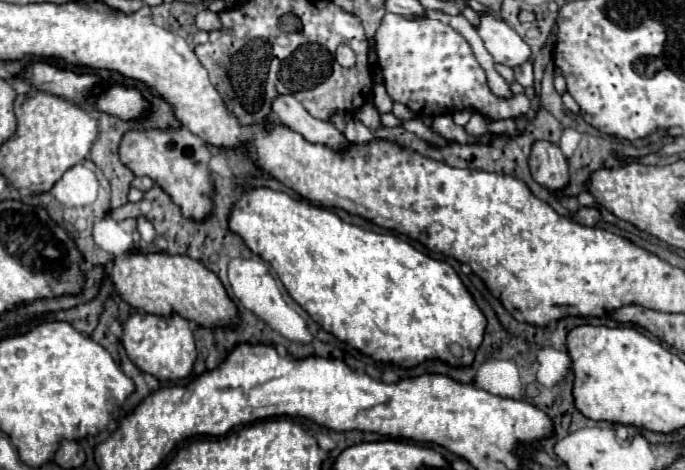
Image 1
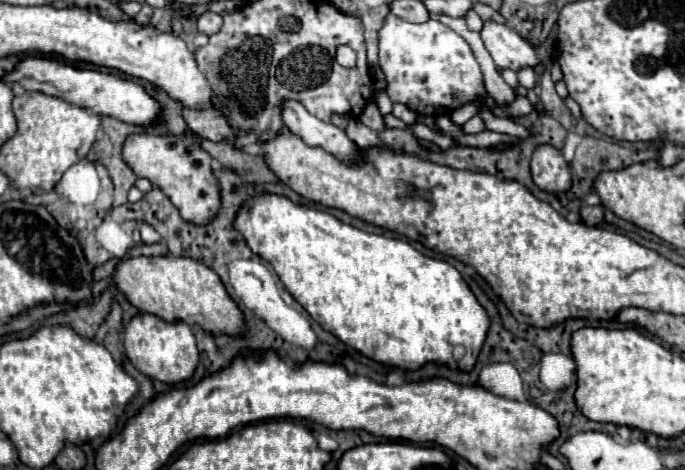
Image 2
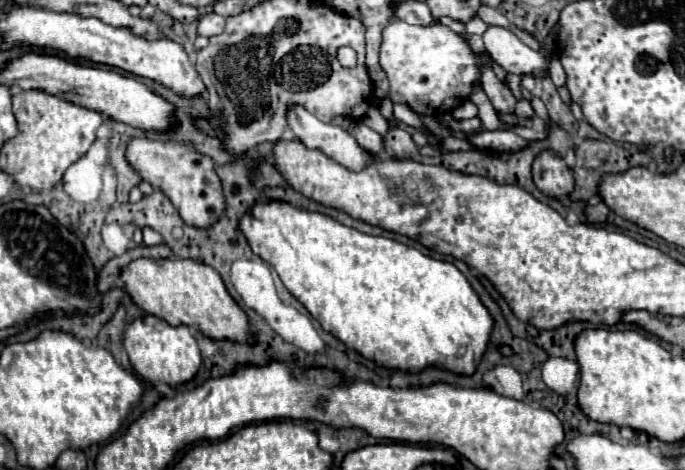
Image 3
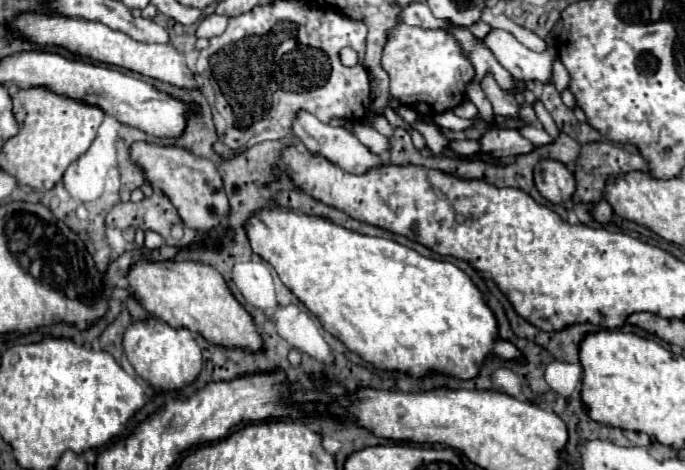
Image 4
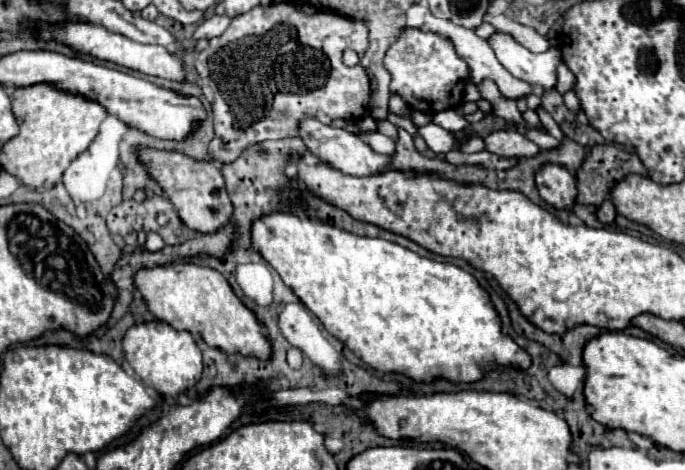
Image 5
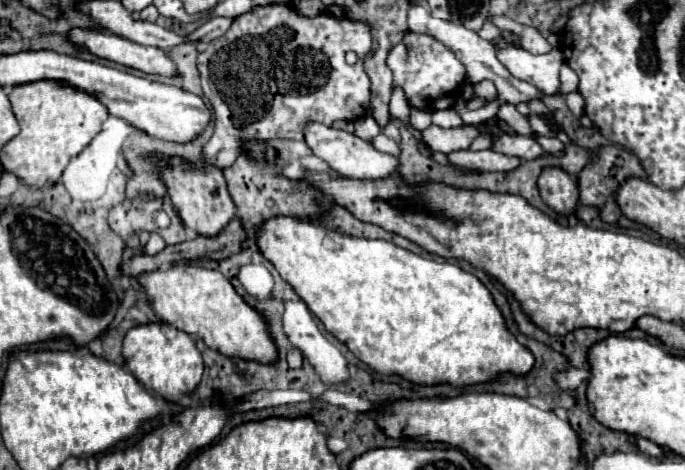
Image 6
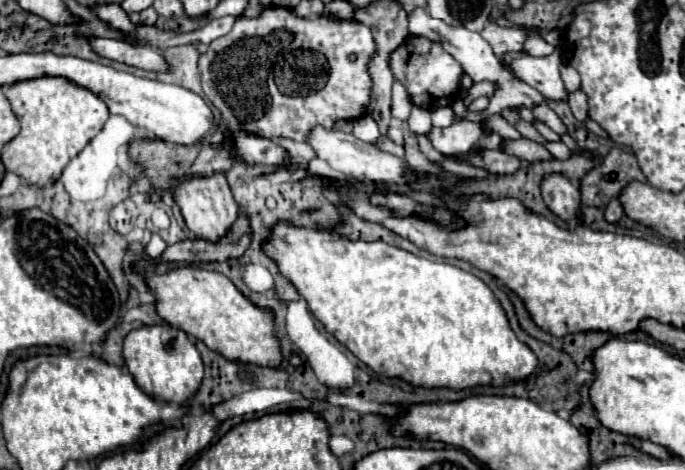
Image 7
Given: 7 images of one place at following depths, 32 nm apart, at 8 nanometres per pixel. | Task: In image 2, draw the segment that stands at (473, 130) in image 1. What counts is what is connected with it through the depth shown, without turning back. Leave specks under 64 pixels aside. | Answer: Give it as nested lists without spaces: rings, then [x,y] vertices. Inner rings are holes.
[[[476,114],[474,118],[470,118],[468,122],[464,122],[462,126],[460,126],[466,134],[478,134],[478,132],[482,132],[482,130],[486,130],[484,128],[484,122],[482,122],[482,118]]]

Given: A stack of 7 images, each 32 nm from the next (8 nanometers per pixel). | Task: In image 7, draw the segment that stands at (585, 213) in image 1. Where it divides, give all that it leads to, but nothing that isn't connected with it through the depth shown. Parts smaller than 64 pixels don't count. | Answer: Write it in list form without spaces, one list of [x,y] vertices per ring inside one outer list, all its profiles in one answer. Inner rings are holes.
[[[616,198],[616,200],[612,200],[610,204],[608,204],[608,208],[606,208],[606,212],[604,212],[604,216],[606,216],[606,220],[608,222],[612,222],[612,224],[616,224],[622,216],[624,216],[624,208],[622,208],[622,202]]]

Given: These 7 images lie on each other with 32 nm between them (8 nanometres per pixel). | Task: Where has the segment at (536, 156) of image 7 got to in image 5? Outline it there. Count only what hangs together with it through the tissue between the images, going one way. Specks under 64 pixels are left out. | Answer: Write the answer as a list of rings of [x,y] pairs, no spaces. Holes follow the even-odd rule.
[[[500,130],[486,136],[486,150],[508,158],[530,158],[540,152],[540,148],[516,130]]]

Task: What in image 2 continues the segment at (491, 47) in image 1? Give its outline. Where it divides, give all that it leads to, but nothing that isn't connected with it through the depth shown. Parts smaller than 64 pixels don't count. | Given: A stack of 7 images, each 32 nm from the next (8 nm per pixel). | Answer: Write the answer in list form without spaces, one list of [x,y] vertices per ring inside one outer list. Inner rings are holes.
[[[486,22],[482,30],[482,40],[496,66],[510,68],[514,72],[524,68],[540,66],[540,58],[536,50],[520,38],[520,34],[504,24]]]

